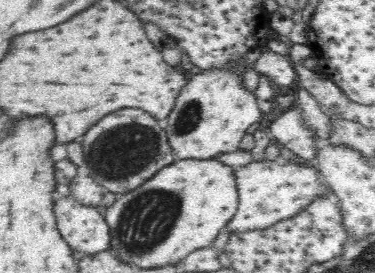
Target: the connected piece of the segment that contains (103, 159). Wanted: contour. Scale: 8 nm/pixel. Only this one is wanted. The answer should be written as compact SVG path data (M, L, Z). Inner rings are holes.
M127 108L107 114L81 138L83 140L79 141L83 147L85 162L91 168L91 176L117 196L135 190L158 170L177 160L169 145L163 123L139 108Z

